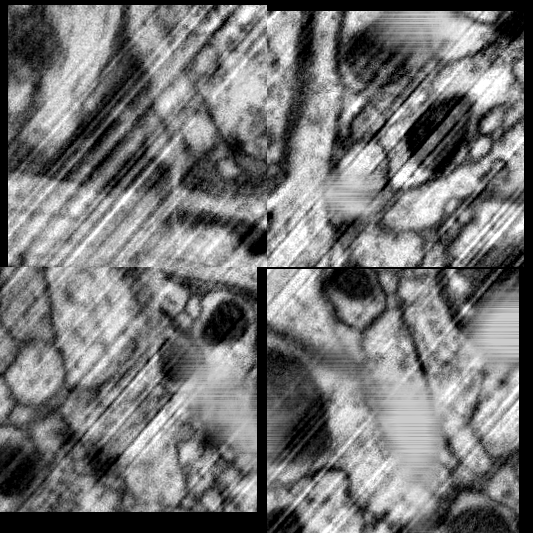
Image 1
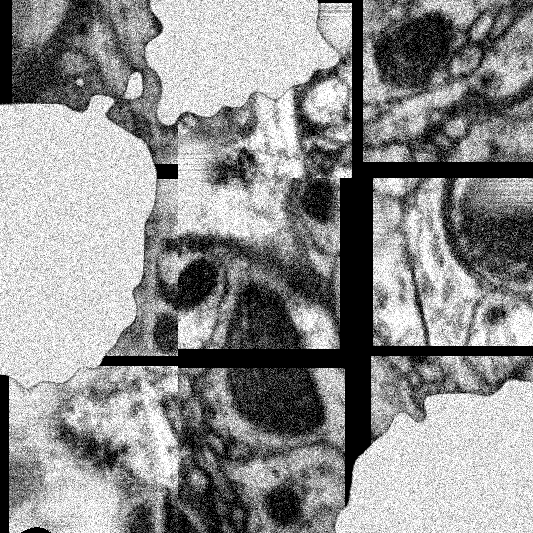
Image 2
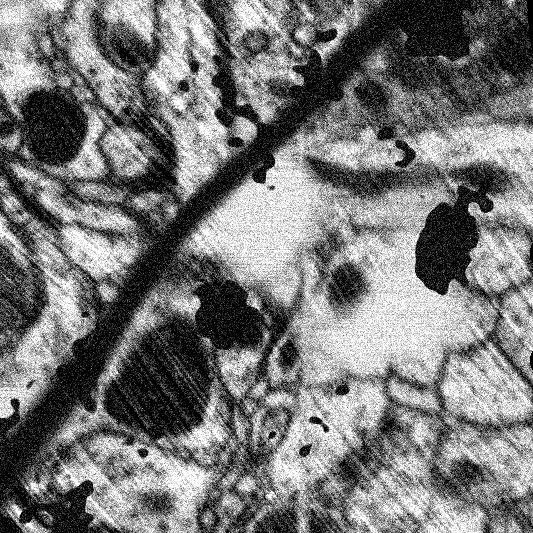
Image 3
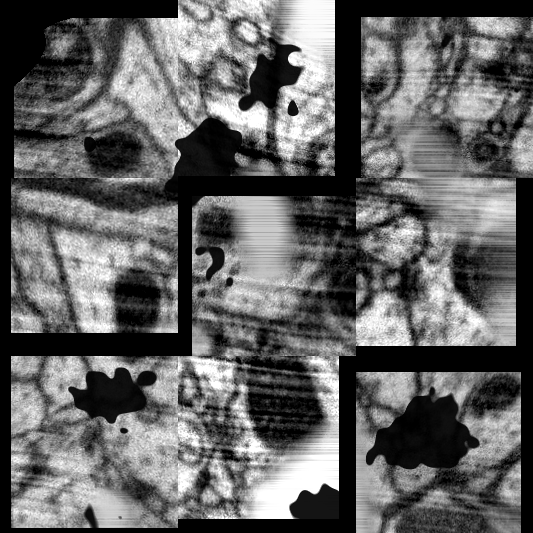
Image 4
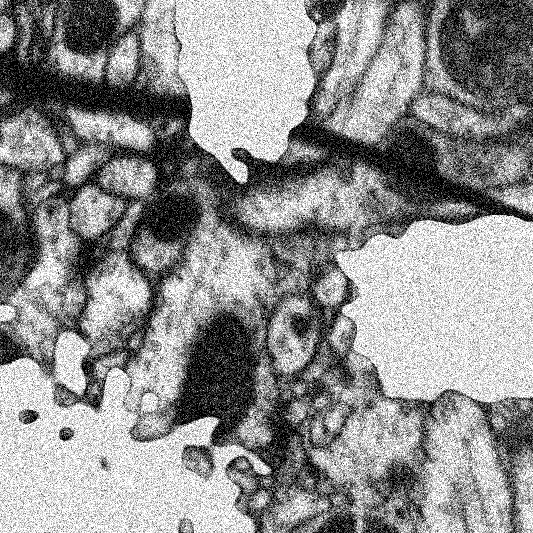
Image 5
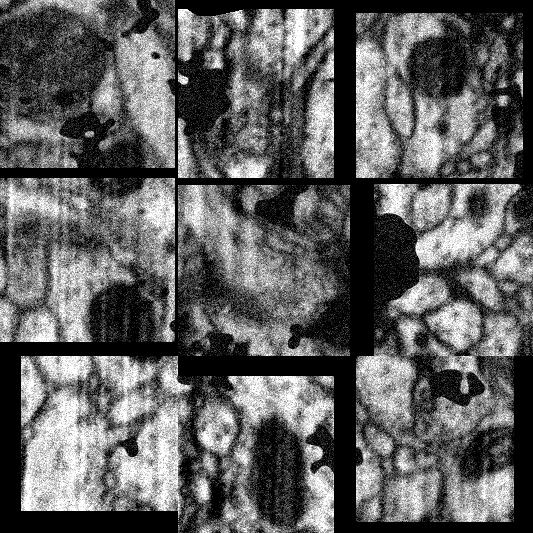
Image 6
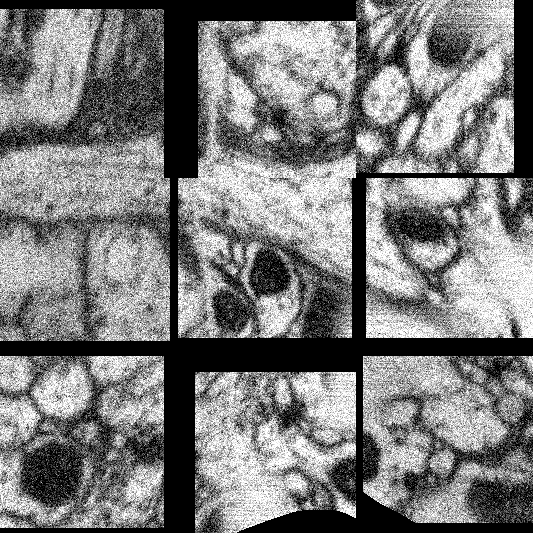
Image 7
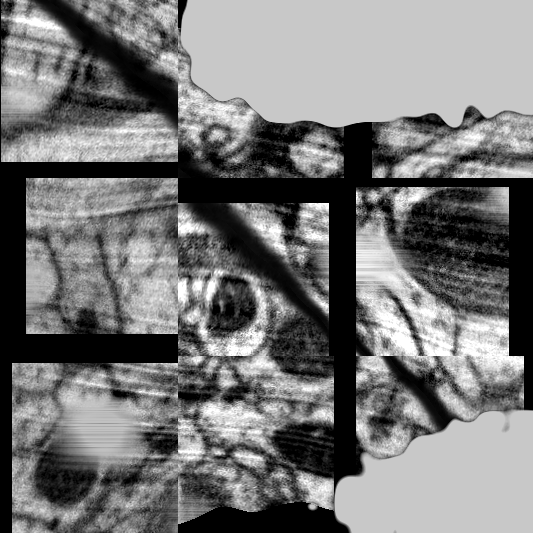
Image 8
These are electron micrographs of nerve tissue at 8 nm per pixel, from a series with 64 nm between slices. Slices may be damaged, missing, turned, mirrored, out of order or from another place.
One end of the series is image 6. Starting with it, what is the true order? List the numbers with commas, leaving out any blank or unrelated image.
6, 5, 4, 3, 2, 1, 7, 8

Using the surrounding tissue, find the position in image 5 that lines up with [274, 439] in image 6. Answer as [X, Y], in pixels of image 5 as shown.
[227, 345]

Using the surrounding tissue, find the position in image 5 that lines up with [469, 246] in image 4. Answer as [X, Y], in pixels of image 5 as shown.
[36, 224]

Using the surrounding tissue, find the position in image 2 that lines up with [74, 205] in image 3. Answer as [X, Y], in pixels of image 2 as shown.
[392, 126]

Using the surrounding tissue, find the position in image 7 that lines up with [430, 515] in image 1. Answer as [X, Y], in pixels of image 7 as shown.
[497, 439]

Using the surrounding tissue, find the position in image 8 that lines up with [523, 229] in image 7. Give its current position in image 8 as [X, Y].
[415, 250]

